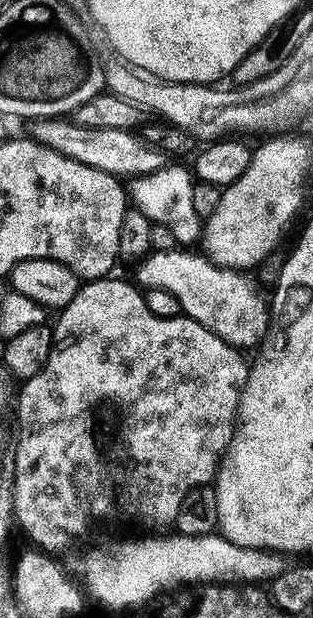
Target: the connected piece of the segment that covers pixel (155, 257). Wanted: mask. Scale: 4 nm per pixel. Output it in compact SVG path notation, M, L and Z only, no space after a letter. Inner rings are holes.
M194 251L151 252L137 266L137 284L143 290L159 289L176 295L182 313L212 331L239 351L257 350L270 330L267 298L262 298L245 272L221 269Z

